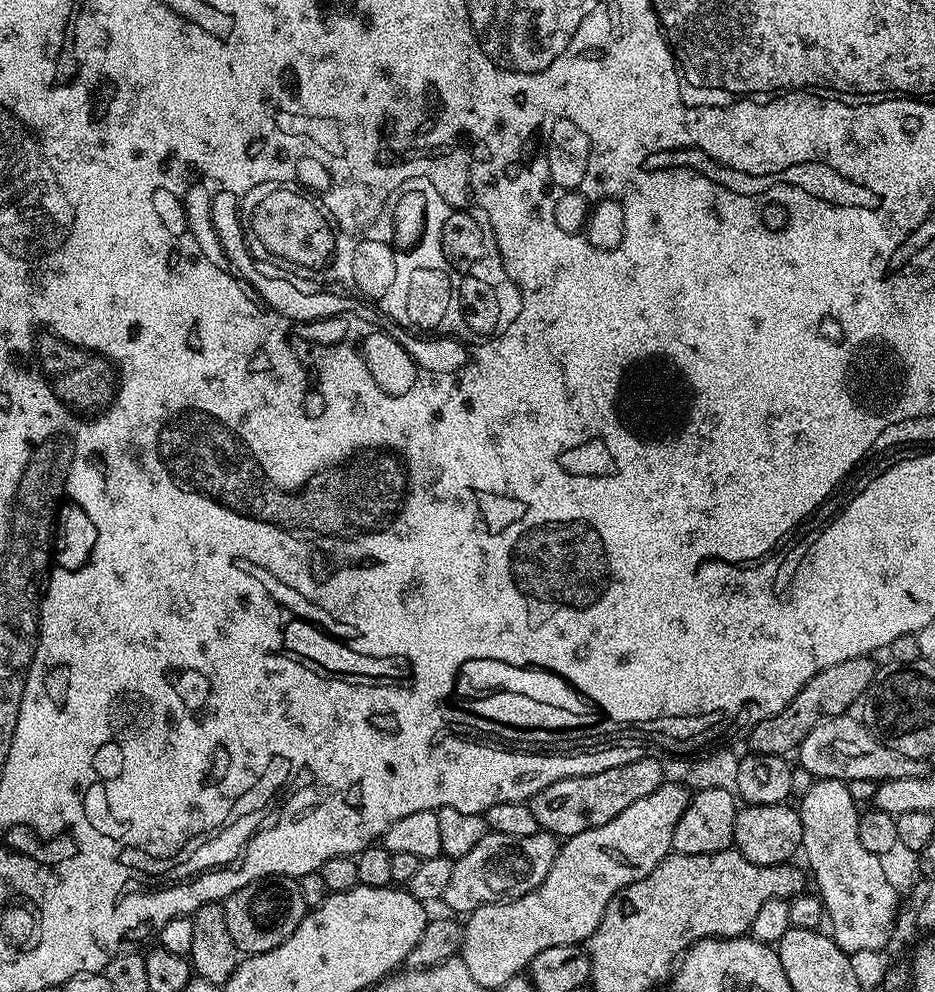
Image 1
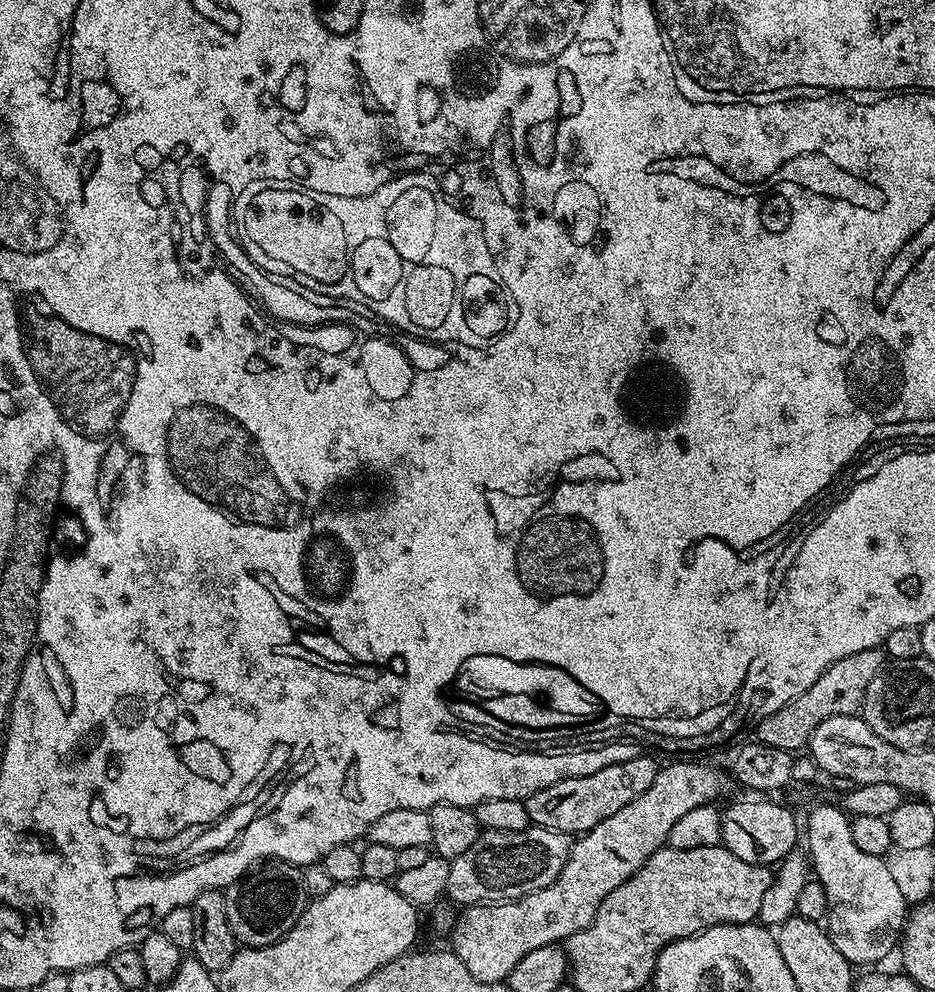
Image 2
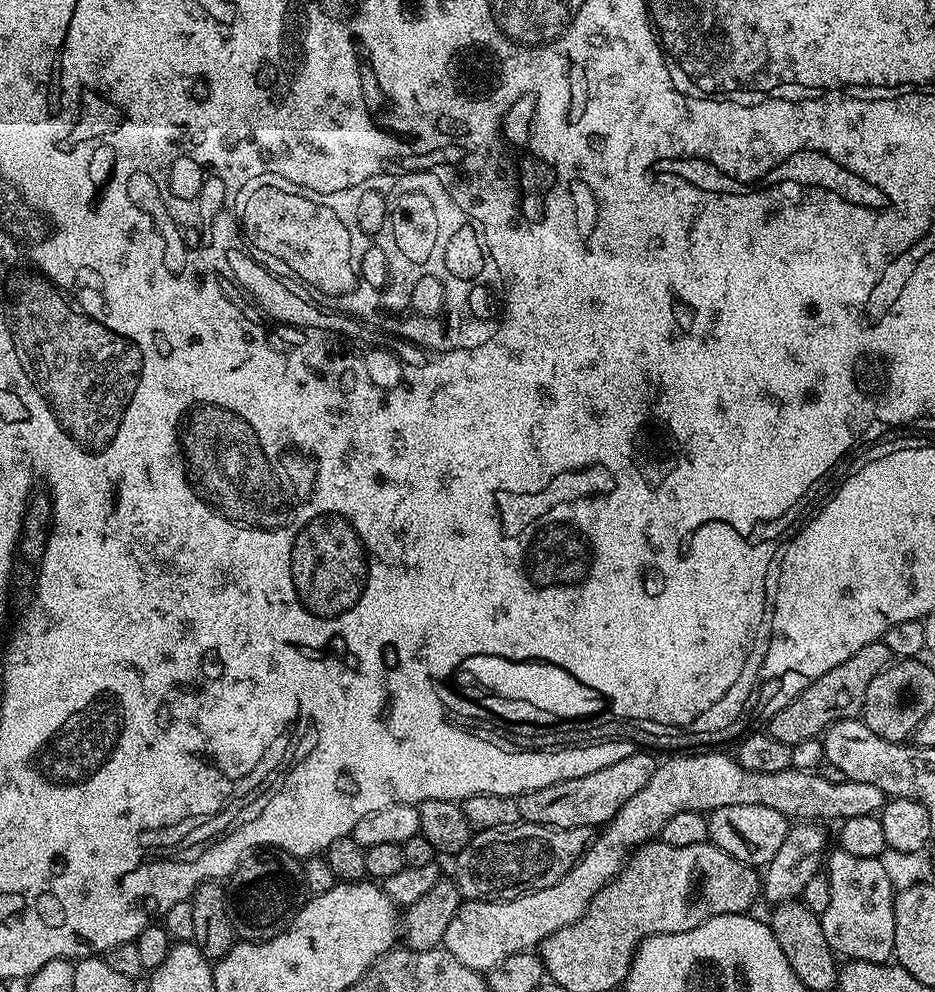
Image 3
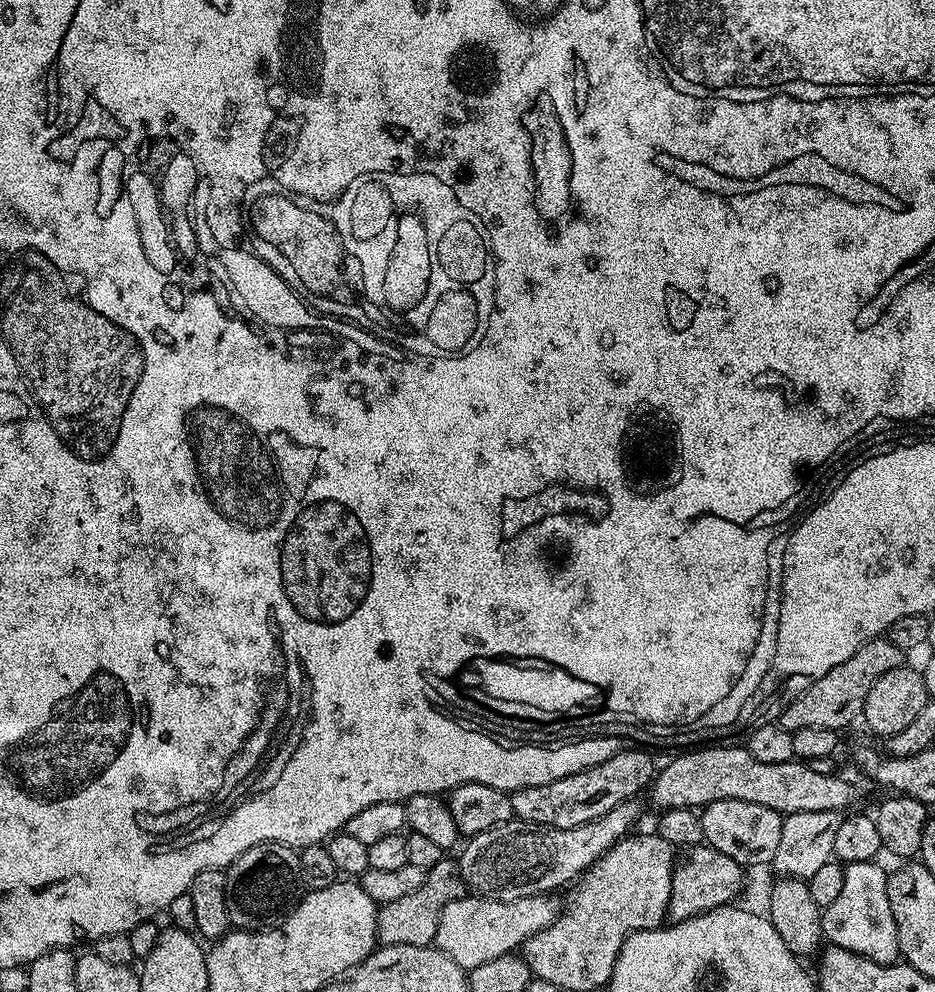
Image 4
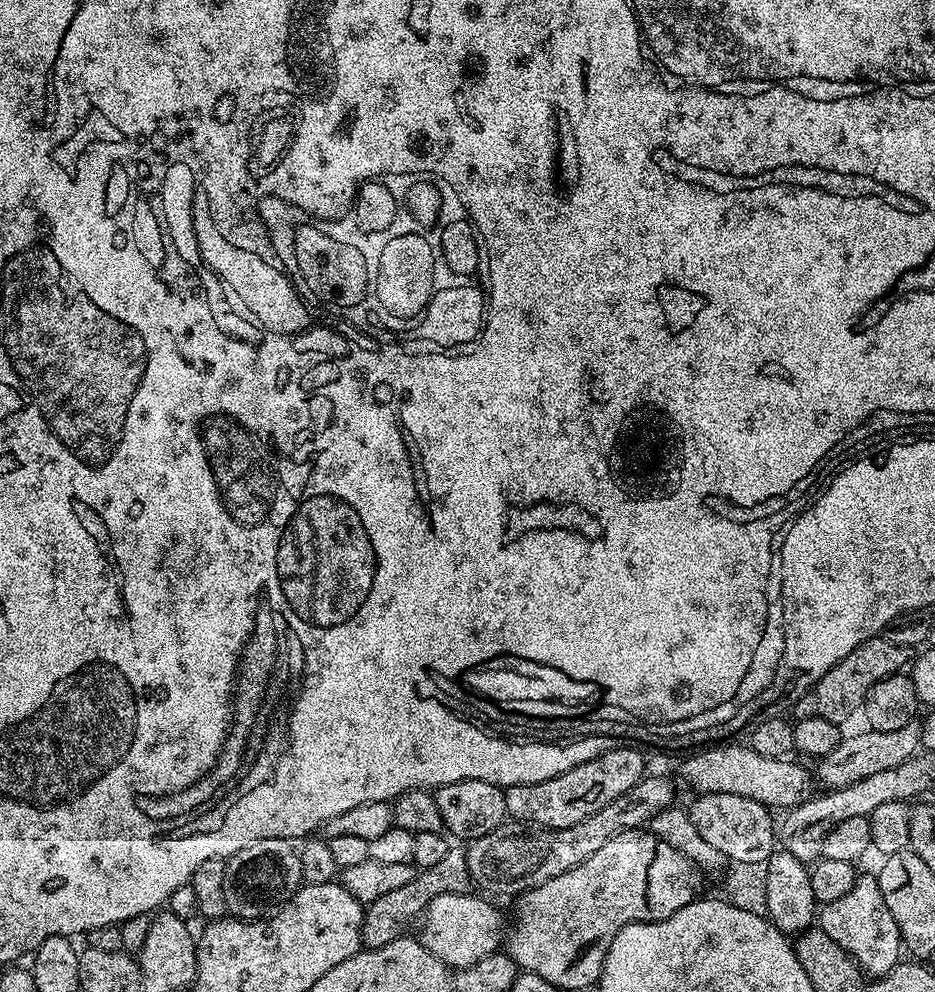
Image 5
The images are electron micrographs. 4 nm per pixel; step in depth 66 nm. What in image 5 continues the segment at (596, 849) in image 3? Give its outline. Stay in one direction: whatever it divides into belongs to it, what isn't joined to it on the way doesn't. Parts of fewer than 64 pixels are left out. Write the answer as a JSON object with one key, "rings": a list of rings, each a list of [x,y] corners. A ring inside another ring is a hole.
{"rings":[[[725,743],[723,746],[709,746],[697,751],[680,772],[688,784],[696,784],[696,792],[721,792],[722,794],[738,794],[742,798],[750,798],[754,802],[764,804],[769,810],[787,810],[795,808],[802,801],[809,799],[812,780],[808,772],[792,758],[766,758],[751,748],[740,744]],[[439,894],[429,902],[422,915],[422,923],[418,939],[434,958],[448,965],[449,969],[469,968],[482,958],[493,956],[501,947],[506,936],[506,923],[500,912],[483,895],[475,894]]]}

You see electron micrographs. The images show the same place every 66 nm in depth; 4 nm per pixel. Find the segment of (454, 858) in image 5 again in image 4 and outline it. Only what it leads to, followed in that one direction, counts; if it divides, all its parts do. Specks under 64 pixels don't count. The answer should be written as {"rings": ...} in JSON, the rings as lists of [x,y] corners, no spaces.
{"rings":[[[450,858],[442,859],[426,872],[418,889],[396,902],[381,905],[376,913],[376,936],[382,945],[426,945],[436,938],[438,918],[442,910],[452,901],[458,901],[466,894],[464,879],[461,878],[457,863]]]}

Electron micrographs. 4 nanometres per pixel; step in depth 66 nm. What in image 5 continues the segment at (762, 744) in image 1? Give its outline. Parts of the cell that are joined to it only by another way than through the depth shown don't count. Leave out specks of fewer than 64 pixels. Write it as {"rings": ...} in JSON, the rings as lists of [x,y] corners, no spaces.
{"rings":[[[882,634],[870,638],[859,644],[854,650],[850,650],[850,654],[846,654],[846,658],[842,658],[842,662],[838,662],[829,672],[822,674],[818,683],[795,701],[795,715],[799,718],[817,716],[818,718],[844,722],[844,719],[855,708],[857,711],[863,705],[864,696],[870,690],[870,686],[874,686],[874,682],[887,676],[897,675],[901,670],[907,669],[909,664],[909,648],[894,646],[894,642],[890,642]]]}

